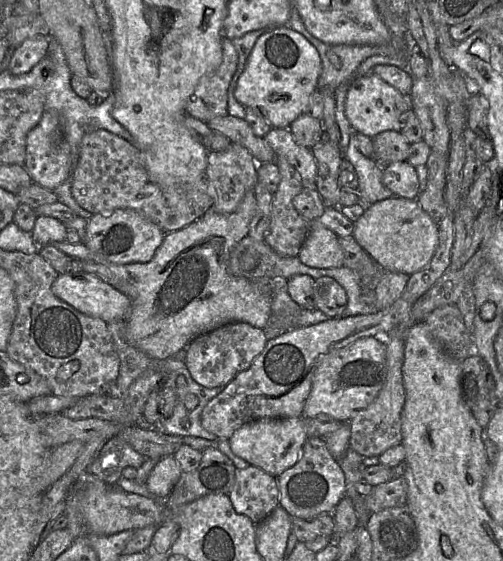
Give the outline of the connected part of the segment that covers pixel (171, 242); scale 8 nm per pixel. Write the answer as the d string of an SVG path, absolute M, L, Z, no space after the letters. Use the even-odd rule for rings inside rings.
M252 189L234 212L209 211L194 223L165 233L163 242L148 262L118 264L99 259L82 242L55 242L47 246L55 246L81 261L105 264L118 278L118 290L132 302L126 321L129 341L155 360L174 358L184 352L192 339L222 325L245 322L261 329L267 326L272 315L274 279L233 276L228 269L230 252L249 235L256 208Z

